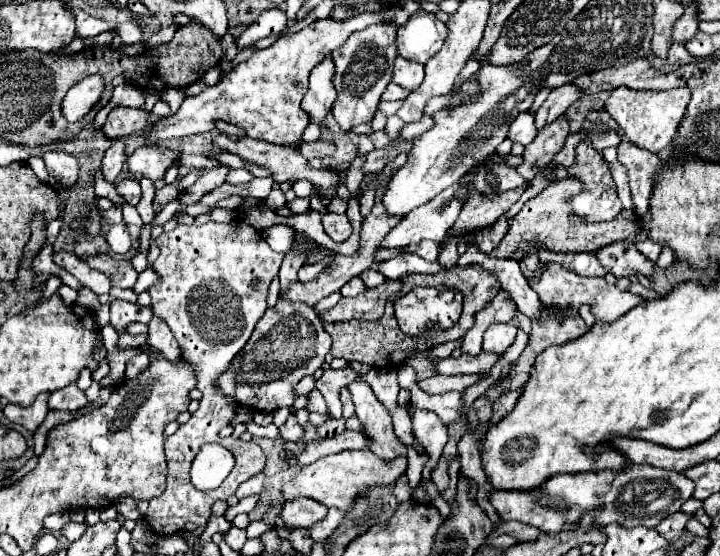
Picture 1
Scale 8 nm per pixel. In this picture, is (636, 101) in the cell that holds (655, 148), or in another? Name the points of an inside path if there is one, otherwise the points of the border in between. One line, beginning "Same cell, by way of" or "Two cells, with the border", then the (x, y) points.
Same cell, by way of (652, 148), (649, 130)

